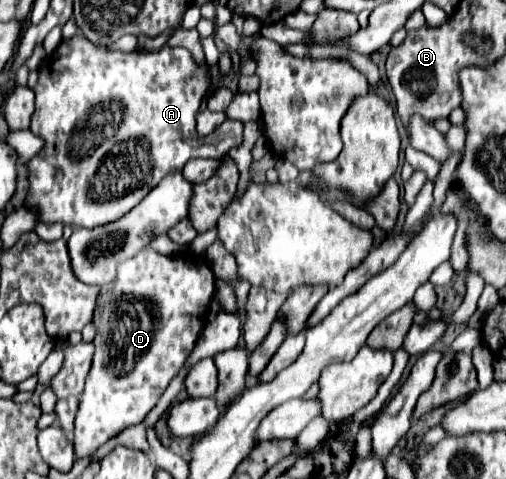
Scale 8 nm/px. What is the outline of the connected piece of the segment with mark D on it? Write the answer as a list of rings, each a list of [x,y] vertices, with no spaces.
[[[147,246],[147,250],[141,250],[135,258],[119,266],[115,282],[103,286],[93,316],[97,326],[93,366],[75,418],[73,446],[79,460],[95,454],[101,444],[117,436],[123,428],[143,422],[149,410],[157,404],[169,382],[183,368],[183,362],[191,354],[193,344],[205,326],[209,302],[215,294],[215,282],[215,274],[201,256],[163,256]]]

